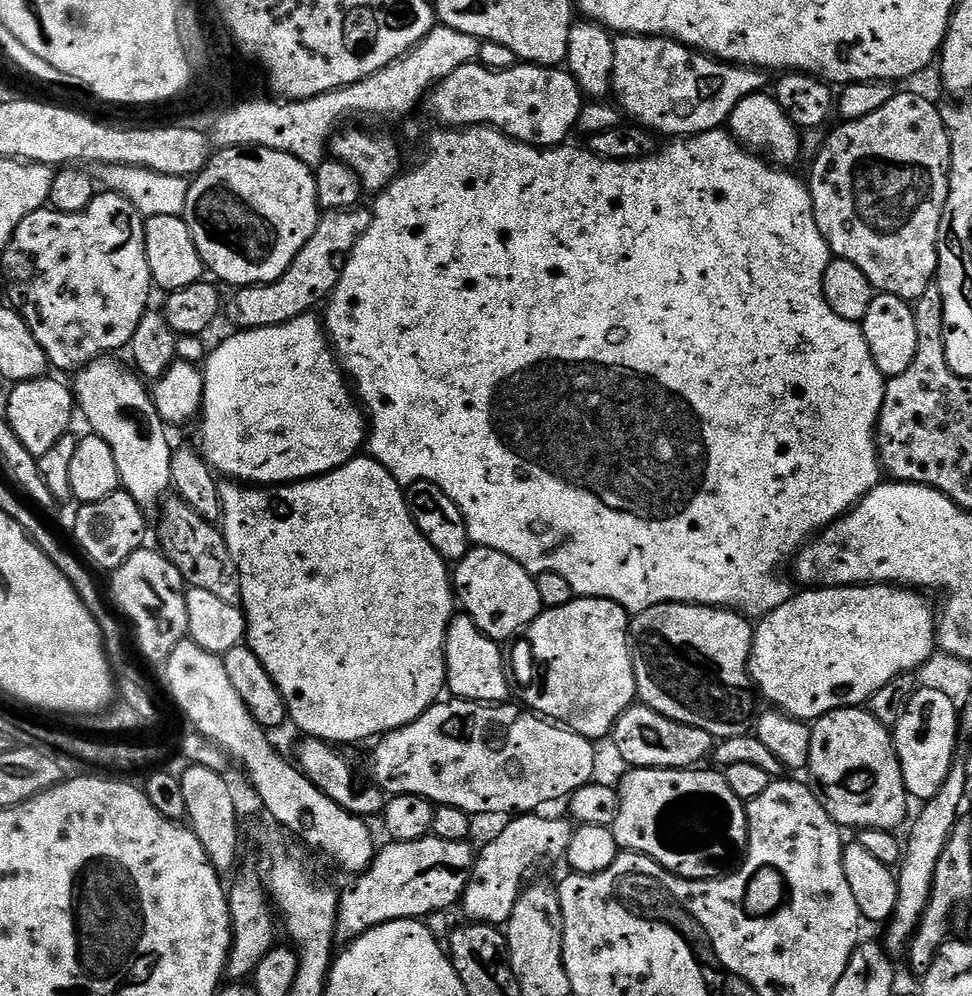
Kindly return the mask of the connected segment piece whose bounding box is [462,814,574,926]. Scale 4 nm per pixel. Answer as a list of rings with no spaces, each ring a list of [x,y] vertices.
[[[520,814],[508,824],[484,849],[479,849],[472,866],[472,879],[468,881],[462,897],[462,909],[469,921],[493,926],[507,925],[520,893],[529,883],[532,871],[547,860],[556,860],[567,853],[574,831],[571,819],[547,820],[544,814]]]

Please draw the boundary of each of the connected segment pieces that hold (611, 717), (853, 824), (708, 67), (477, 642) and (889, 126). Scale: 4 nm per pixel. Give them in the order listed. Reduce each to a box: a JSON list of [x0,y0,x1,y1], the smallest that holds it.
[[526,598,637,742],[806,707,910,830],[611,36,768,138],[444,614,509,704],[810,91,952,302]]

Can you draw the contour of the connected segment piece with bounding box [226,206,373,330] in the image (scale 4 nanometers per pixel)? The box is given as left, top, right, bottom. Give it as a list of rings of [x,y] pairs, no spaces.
[[[364,206],[343,208],[341,212],[325,211],[320,217],[314,234],[310,234],[310,242],[298,250],[292,265],[272,284],[241,288],[233,291],[232,301],[227,301],[226,316],[236,323],[240,330],[250,328],[269,328],[290,322],[299,316],[309,315],[312,308],[319,309],[338,286],[344,263],[352,253],[357,240],[366,234],[373,213]]]

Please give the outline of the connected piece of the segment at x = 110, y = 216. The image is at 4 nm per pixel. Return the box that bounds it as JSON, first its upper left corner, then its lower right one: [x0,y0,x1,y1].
[3,190,154,370]

